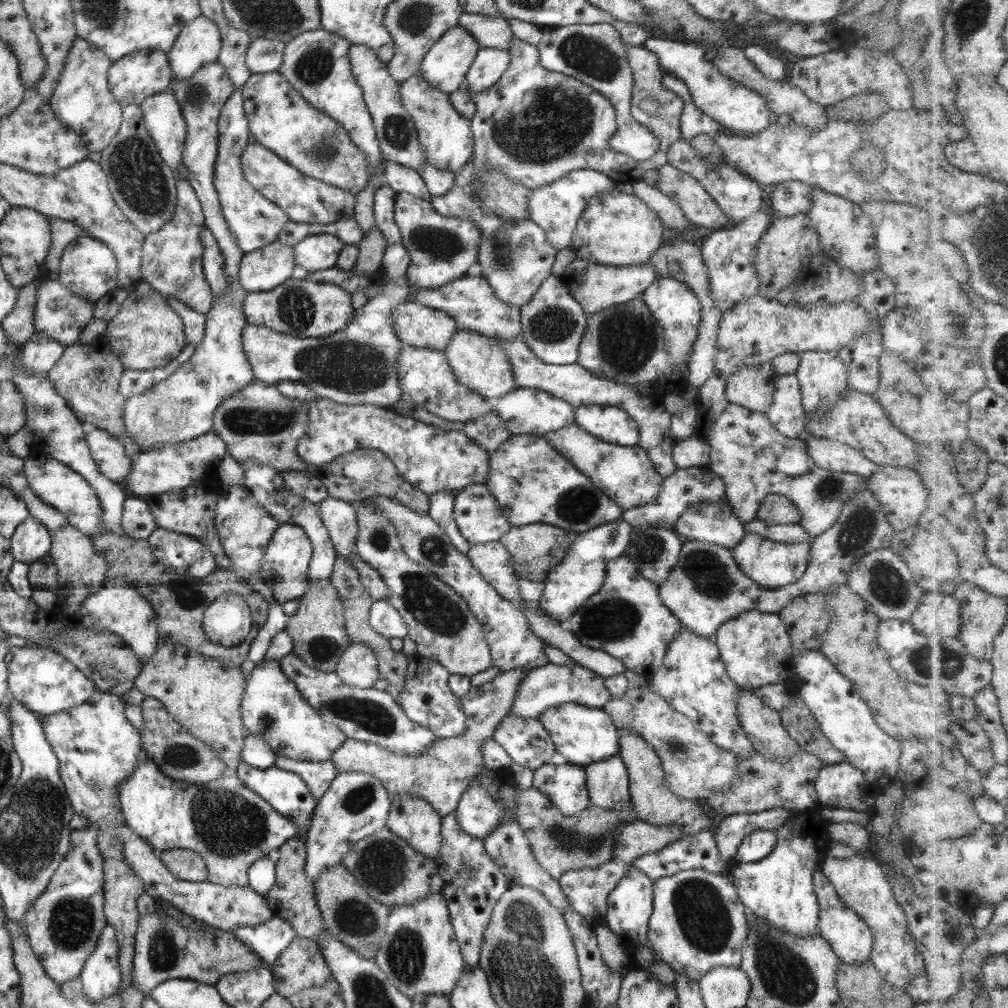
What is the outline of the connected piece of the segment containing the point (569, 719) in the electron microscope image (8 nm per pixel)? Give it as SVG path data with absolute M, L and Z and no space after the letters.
M576 703L561 704L545 710L539 721L548 731L556 752L562 754L567 763L584 767L599 760L608 760L620 752L621 732L603 708L588 708Z

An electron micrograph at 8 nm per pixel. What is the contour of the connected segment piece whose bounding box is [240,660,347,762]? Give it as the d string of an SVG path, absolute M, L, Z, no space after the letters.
M278 660L256 664L251 677L246 681L246 688L241 700L240 712L246 735L261 736L277 756L287 756L292 760L322 762L328 760L341 746L347 736L335 724L322 720L322 717L299 695L298 689L283 672Z

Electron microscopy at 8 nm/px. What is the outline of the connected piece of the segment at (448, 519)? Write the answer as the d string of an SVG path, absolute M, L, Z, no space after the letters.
M443 490L429 496L429 515L442 527L451 538L451 543L462 554L467 554L469 542L462 536L454 520L454 503L456 490Z

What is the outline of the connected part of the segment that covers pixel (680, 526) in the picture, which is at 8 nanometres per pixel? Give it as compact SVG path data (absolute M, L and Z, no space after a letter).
M727 502L699 505L681 516L672 528L690 541L704 541L733 549L747 531Z

